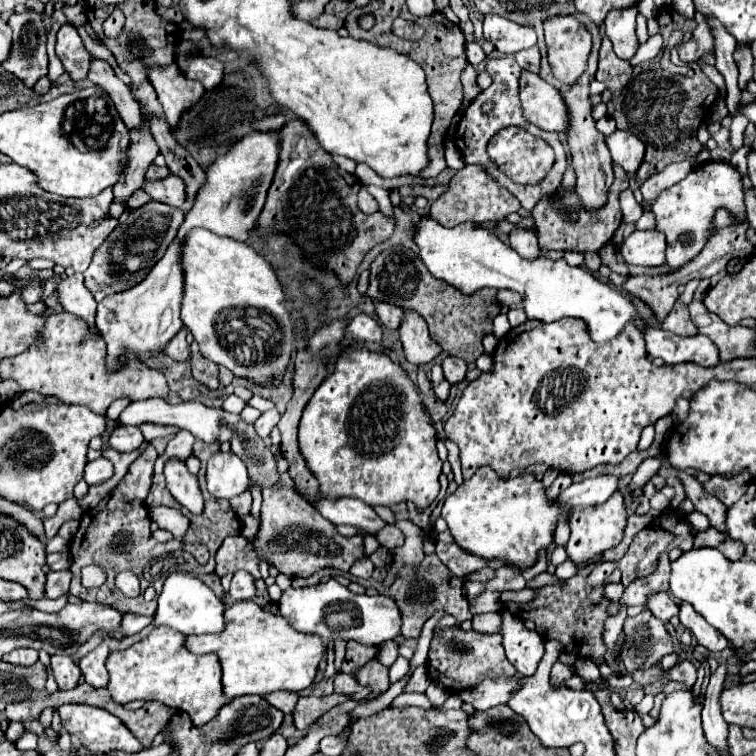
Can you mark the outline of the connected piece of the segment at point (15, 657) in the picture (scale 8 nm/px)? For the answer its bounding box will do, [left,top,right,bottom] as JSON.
[3,648,39,666]

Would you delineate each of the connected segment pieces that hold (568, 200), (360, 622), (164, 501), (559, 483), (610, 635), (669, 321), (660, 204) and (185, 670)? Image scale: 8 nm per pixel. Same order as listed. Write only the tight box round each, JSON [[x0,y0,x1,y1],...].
[[531,164,629,252],[279,580,401,644],[145,474,185,512],[547,473,573,498],[603,612,625,676],[661,302,697,336],[651,162,747,270],[107,626,231,726]]

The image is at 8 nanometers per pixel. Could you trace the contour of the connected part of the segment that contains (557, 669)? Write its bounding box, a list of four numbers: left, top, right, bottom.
[551,661,573,687]

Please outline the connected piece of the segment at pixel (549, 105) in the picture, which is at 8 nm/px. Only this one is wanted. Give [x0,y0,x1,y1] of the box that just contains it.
[519,72,569,134]

